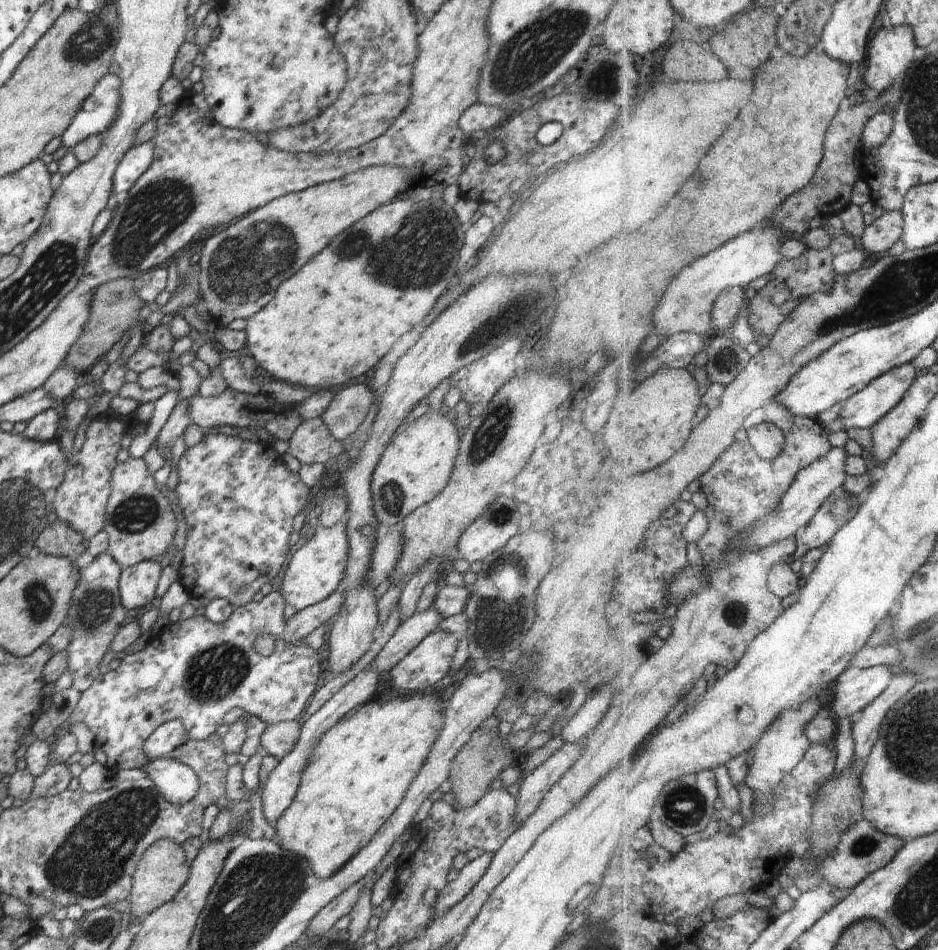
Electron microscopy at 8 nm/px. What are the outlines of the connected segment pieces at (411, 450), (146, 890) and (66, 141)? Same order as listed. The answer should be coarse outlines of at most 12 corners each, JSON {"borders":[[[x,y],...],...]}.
{"borders":[[[439,409],[400,428],[371,476],[377,522],[449,483],[461,430]],[[169,838],[151,844],[133,874],[134,919],[170,904],[190,861]],[[106,73],[62,133],[69,151],[104,134],[119,110],[120,77]]]}

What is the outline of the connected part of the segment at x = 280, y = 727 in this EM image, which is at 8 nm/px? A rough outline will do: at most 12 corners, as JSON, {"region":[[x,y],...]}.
{"region":[[303,720],[270,725],[261,736],[278,760],[292,752]]}

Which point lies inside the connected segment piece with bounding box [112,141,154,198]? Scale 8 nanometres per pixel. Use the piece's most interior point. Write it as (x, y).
(137, 160)

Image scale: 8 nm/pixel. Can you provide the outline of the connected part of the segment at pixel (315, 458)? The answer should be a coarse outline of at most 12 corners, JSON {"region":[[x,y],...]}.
{"region":[[321,417],[294,431],[287,453],[303,465],[343,451]]}

